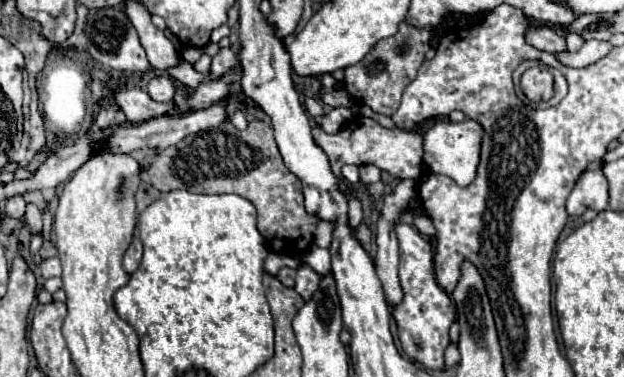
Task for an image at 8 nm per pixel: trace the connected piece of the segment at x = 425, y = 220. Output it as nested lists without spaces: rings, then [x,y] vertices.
[[[418,215],[414,218],[414,225],[425,236],[433,237],[436,230],[430,218],[426,215]]]

